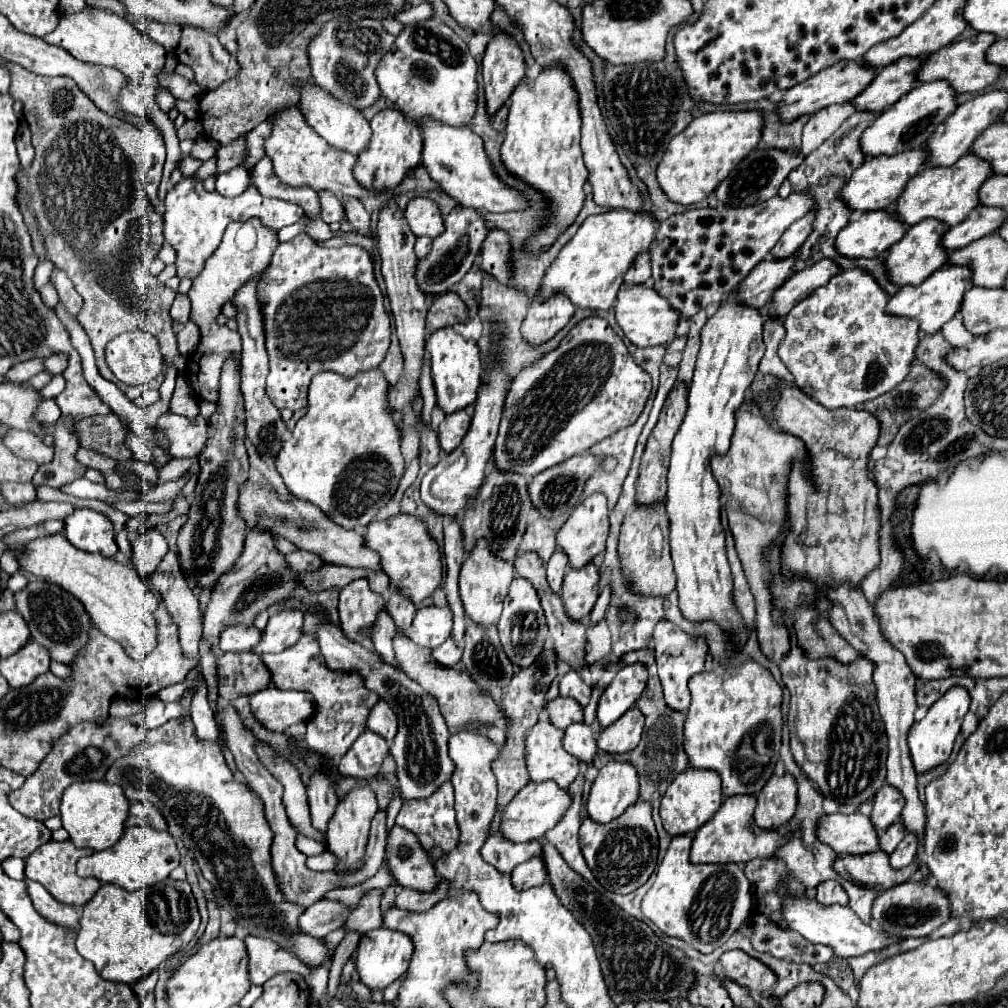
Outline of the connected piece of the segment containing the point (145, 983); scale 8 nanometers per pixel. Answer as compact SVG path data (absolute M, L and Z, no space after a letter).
M156 972L146 976L146 980L140 980L134 984L134 992L136 992L140 1004L144 1000L154 1000L154 986L156 986Z

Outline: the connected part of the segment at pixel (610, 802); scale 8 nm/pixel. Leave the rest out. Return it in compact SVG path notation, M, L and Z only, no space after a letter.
M610 760L600 768L588 794L588 816L600 824L618 818L638 800L638 772L634 764Z

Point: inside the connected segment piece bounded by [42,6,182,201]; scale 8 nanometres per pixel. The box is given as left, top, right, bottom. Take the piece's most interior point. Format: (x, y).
(98, 36)

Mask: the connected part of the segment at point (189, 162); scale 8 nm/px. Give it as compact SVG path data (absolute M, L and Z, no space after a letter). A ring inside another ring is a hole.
M192 156L182 158L182 174L184 176L192 176L200 166L202 166L202 160L198 160L198 158L192 158Z

